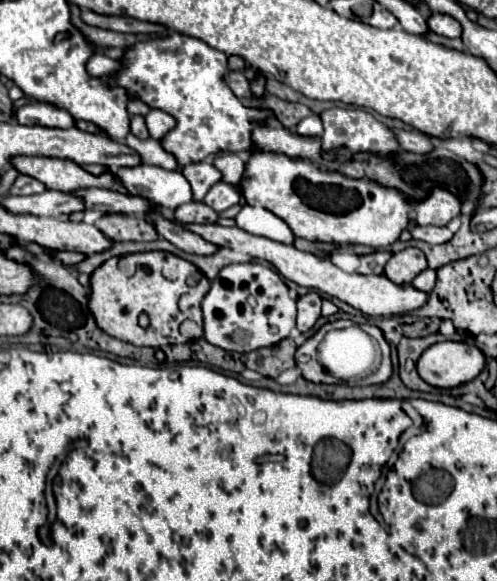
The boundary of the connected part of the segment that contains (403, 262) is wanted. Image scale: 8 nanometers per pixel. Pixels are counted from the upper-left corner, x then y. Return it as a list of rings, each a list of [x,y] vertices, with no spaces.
[[[405,248],[391,256],[391,260],[385,266],[385,276],[395,284],[409,284],[425,268],[425,254],[419,248]]]

